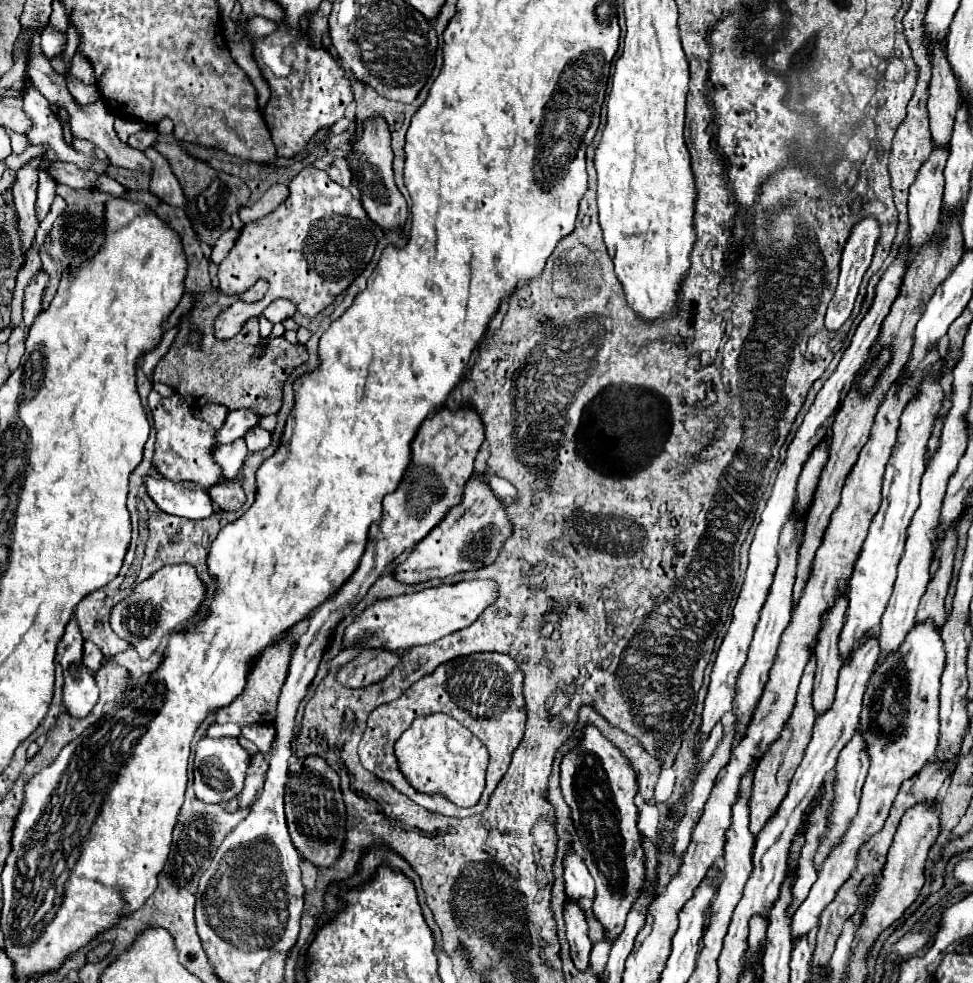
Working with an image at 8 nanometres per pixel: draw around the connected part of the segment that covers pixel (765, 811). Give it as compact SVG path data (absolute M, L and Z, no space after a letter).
M814 653L810 655L810 661L804 669L802 681L800 681L800 689L798 689L798 697L796 697L796 705L792 715L788 717L780 737L766 749L766 753L762 755L758 767L756 767L756 781L754 781L754 789L752 789L752 805L750 805L750 817L752 817L752 833L756 835L768 821L768 817L772 817L772 813L778 809L780 801L784 799L784 793L788 791L788 781L792 779L792 773L796 771L796 767L800 765L806 745L812 737L812 727L814 727L814 719L816 719L816 711L812 707L812 687L814 687L814 669L816 669L816 657Z

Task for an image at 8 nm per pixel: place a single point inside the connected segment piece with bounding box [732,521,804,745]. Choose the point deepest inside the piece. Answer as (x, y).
(774, 618)

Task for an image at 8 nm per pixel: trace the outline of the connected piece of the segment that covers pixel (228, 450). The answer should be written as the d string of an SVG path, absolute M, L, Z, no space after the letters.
M236 439L228 445L216 445L212 449L212 455L214 455L216 465L220 465L220 469L222 469L224 479L236 479L242 463L244 463L244 457L248 455L248 449L244 445L244 439Z

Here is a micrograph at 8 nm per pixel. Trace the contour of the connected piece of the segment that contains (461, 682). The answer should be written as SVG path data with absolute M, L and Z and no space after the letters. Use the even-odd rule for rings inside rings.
M472 653L466 657L452 659L448 663L442 663L434 673L422 677L410 689L406 689L398 699L384 703L370 713L368 727L358 747L362 765L378 779L392 783L400 793L408 795L414 803L422 805L428 811L448 815L448 817L468 817L468 815L482 813L488 805L488 797L492 795L492 791L496 789L496 785L500 783L500 779L504 777L510 765L512 751L516 749L516 745L524 735L526 711L524 711L522 679L524 675L520 673L520 667L516 665L516 661L500 653ZM430 713L446 713L454 717L456 721L460 721L460 725L470 729L488 747L490 763L486 769L486 789L474 807L458 807L444 795L438 795L438 793L428 795L428 793L416 791L400 771L398 757L394 753L396 739L412 725L416 717L430 715Z

